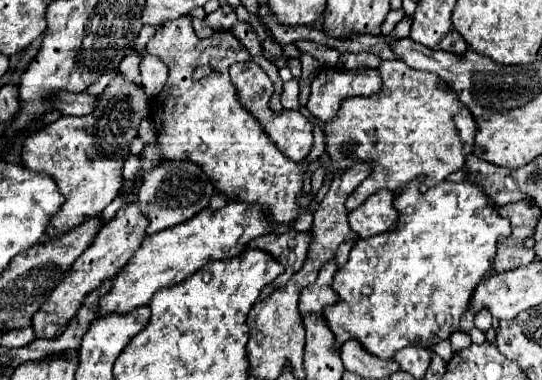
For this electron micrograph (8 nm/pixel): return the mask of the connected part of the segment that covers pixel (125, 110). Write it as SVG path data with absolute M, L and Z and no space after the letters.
M118 72L110 82L112 84L108 84L106 90L96 98L94 110L88 116L60 116L56 122L50 122L44 128L40 128L40 132L30 132L24 138L22 164L28 166L30 170L40 170L40 172L50 174L56 180L58 190L66 198L56 218L52 218L50 228L46 230L48 236L60 236L72 230L72 226L80 224L84 218L98 216L116 198L116 194L122 188L122 182L124 182L122 166L124 166L124 160L130 156L128 144L138 136L140 120L148 116L150 108L148 108L148 98L146 98L144 88L136 82L126 80L122 72Z

